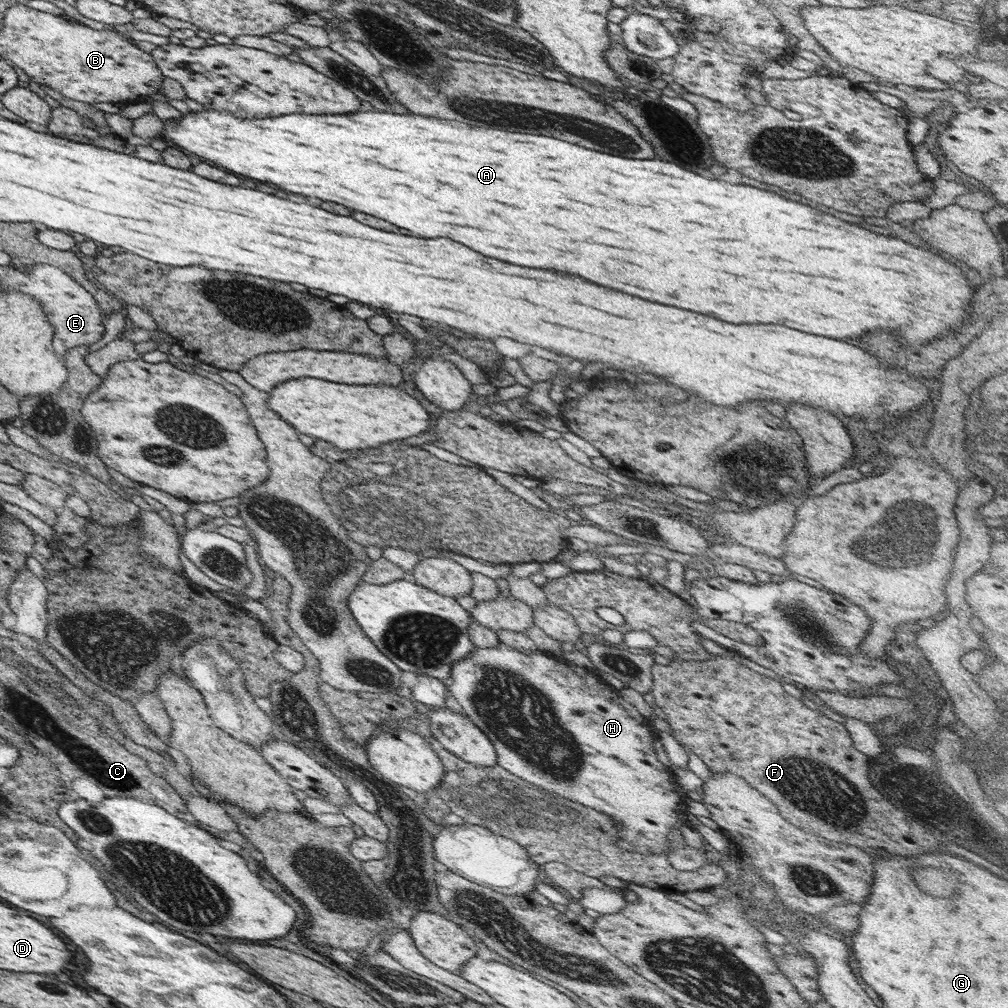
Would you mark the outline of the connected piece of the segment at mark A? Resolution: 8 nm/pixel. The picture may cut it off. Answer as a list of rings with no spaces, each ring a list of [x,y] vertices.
[[[204,108],[200,112],[190,111],[174,119],[168,130],[163,130],[161,138],[166,138],[180,148],[202,156],[204,160],[240,174],[248,176],[282,190],[320,198],[324,202],[336,202],[350,210],[358,210],[364,214],[372,214],[386,222],[392,222],[398,228],[406,228],[422,238],[450,238],[460,242],[484,256],[506,260],[526,268],[546,268],[556,272],[568,272],[580,276],[588,282],[596,282],[598,286],[614,288],[624,294],[632,294],[650,302],[660,302],[666,306],[678,306],[684,310],[710,314],[712,318],[732,322],[732,324],[782,324],[800,332],[816,334],[816,336],[832,336],[836,340],[842,338],[856,338],[864,332],[874,332],[878,328],[900,328],[906,346],[922,344],[940,334],[946,334],[950,326],[960,326],[960,318],[966,316],[966,306],[972,298],[972,286],[964,278],[962,270],[950,264],[946,258],[914,248],[902,240],[886,238],[862,228],[856,228],[848,222],[842,222],[834,216],[822,214],[816,208],[786,200],[774,192],[758,190],[752,186],[734,186],[720,180],[710,180],[698,174],[692,174],[676,164],[662,162],[662,160],[628,160],[620,156],[600,154],[594,150],[584,150],[582,146],[574,146],[568,142],[560,142],[548,136],[532,136],[532,134],[516,134],[492,128],[476,128],[466,126],[462,122],[442,120],[442,118],[428,118],[420,114],[390,114],[390,112],[354,112],[354,114],[282,114],[274,118],[238,118],[230,111],[218,112]]]

